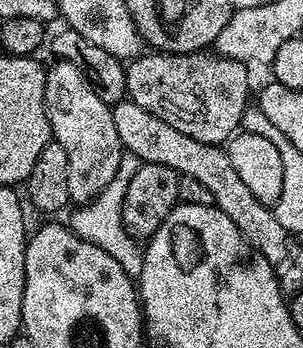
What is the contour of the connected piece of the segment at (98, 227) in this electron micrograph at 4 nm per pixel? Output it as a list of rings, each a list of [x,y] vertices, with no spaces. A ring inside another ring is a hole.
[[[123,154],[120,167],[116,169],[116,177],[108,181],[108,185],[90,203],[84,203],[73,208],[68,226],[74,234],[84,241],[96,245],[96,249],[104,249],[108,257],[120,261],[120,269],[132,277],[137,277],[142,271],[142,252],[139,240],[126,234],[124,221],[122,220],[122,206],[124,205],[124,193],[128,193],[128,181],[136,174],[140,161],[135,155]]]

